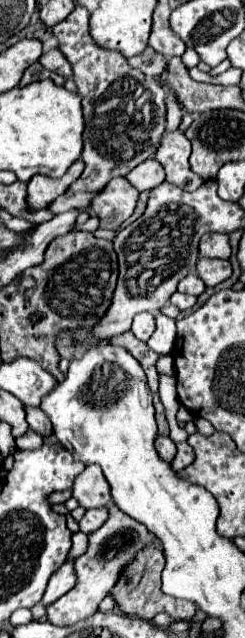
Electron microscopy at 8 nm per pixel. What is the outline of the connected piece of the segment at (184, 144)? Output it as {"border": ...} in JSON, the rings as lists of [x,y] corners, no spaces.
{"border":[[[175,129],[163,133],[153,159],[165,167],[167,175],[165,181],[175,183],[185,191],[193,191],[199,187],[199,183],[203,183],[203,179],[189,169],[189,155],[191,155],[189,139],[181,129]]]}

